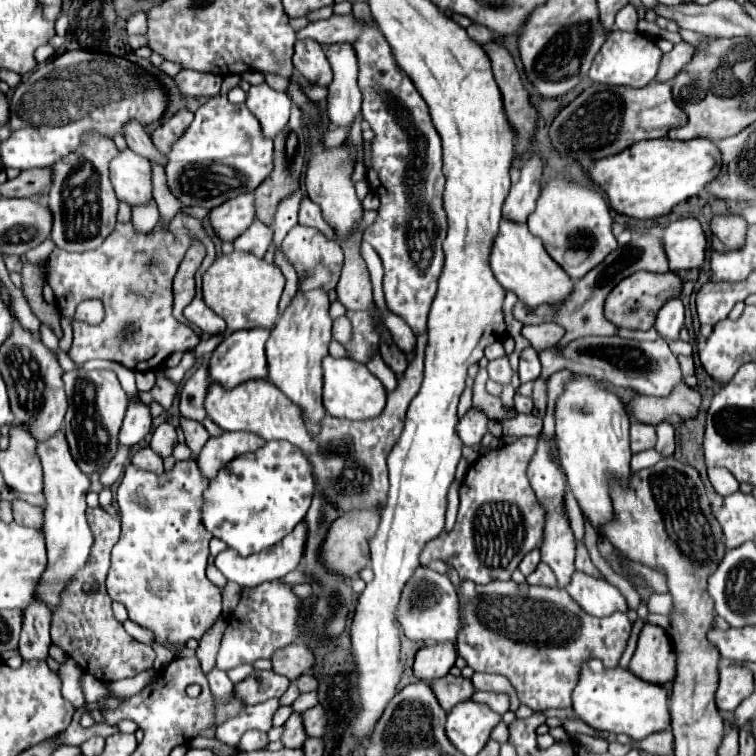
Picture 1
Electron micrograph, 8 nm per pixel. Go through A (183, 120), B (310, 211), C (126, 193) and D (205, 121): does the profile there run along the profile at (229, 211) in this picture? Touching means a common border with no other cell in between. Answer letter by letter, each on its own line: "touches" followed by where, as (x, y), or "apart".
A: apart
B: apart
C: apart
D: touches (231, 199)

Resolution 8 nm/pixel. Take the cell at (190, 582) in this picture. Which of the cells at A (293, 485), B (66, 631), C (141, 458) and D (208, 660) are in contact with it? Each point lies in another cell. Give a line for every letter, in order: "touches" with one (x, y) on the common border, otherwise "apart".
A: touches (201, 512)
B: touches (109, 560)
C: touches (146, 469)
D: touches (210, 628)

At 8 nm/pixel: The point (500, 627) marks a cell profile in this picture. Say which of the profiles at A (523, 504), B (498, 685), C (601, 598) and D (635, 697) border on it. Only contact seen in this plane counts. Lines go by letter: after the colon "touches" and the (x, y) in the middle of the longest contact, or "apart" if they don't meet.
A: touches (485, 583)
B: touches (506, 679)
C: touches (589, 613)
D: touches (579, 673)

